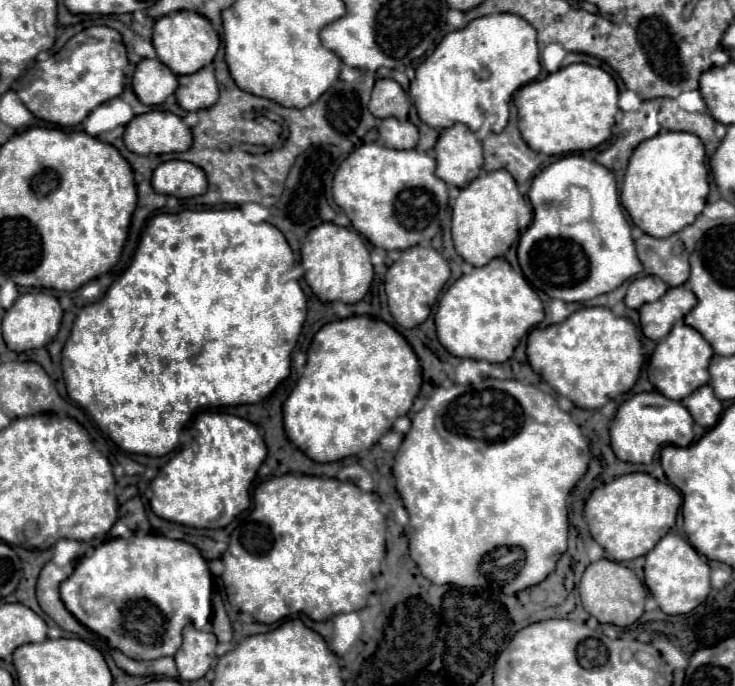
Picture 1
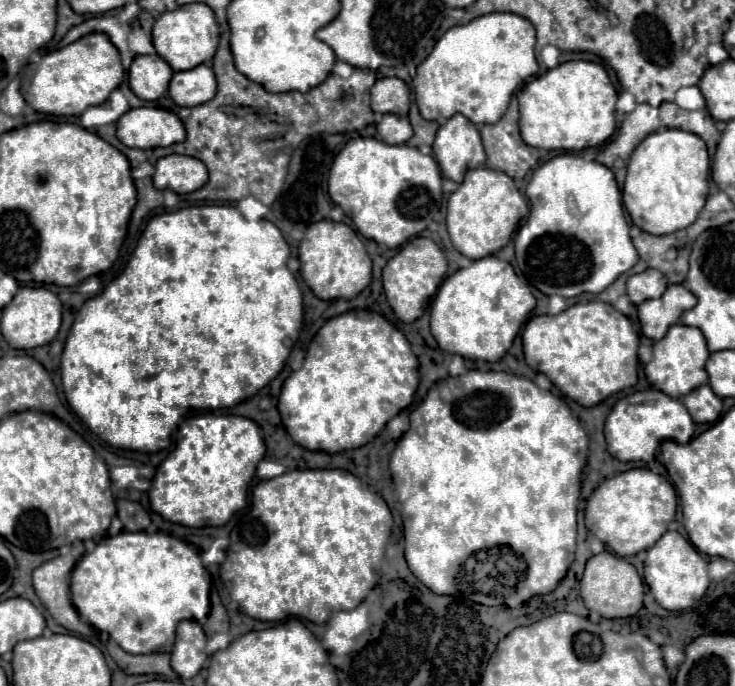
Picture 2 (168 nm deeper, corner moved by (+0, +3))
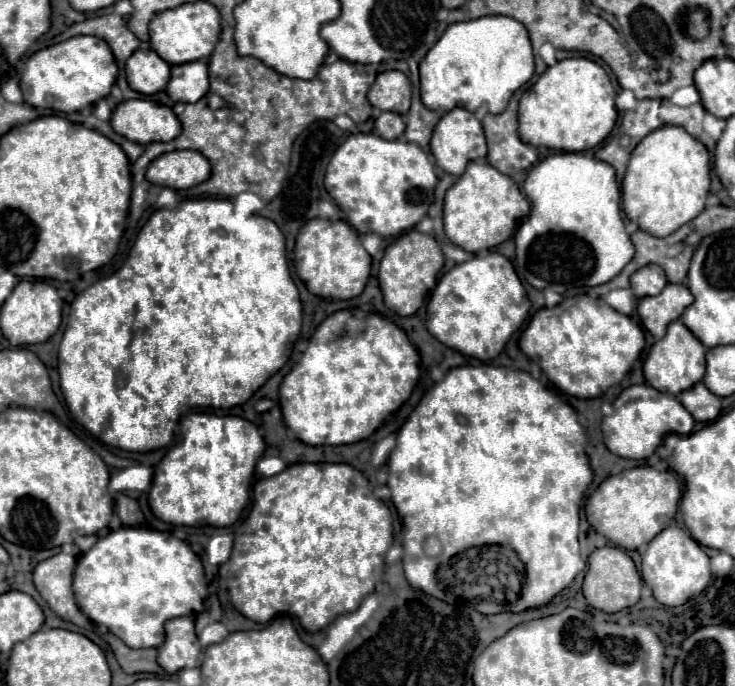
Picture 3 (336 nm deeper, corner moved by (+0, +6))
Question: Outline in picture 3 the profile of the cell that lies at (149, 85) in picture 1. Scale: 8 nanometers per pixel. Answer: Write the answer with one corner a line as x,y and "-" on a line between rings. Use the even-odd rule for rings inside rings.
152,48
136,50
126,60
126,78
132,90
156,94
164,90
170,80
170,64
164,62

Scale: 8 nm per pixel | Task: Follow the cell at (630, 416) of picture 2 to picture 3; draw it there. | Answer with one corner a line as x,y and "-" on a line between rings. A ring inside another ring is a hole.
646,384
622,390
612,406
614,414
602,420
602,436
608,450
622,458
650,458
666,434
690,434
694,428
692,414
680,402
676,402
674,396
658,392

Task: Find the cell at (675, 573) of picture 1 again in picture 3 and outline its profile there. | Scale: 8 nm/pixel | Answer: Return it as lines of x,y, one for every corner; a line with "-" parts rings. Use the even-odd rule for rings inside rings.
678,526
664,528
642,556
642,578
650,586
654,598
664,606
680,606
704,592
710,582
710,558
700,544

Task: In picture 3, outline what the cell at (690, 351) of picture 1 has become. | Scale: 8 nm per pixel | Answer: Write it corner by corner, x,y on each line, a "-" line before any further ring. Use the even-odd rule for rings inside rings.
676,320
668,326
666,336
660,338
650,348
650,352
644,360
646,382
650,386
654,386
656,390
662,390
662,392
668,392
668,394
674,394
674,396
688,390
696,382
700,382
704,378
704,372
706,372
704,346
698,342
698,338
694,338
694,334
690,334
690,330
686,330
686,326
680,320

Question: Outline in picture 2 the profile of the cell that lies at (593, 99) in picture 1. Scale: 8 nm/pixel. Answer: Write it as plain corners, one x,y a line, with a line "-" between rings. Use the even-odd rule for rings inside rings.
568,61
534,77
518,93
524,143
548,151
580,151
604,143
616,129
616,89
606,69
592,61

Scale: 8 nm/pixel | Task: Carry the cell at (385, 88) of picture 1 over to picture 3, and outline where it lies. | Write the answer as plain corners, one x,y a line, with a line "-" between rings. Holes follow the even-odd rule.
388,70
376,76
368,92
368,100
374,108
390,110
396,114
406,114
410,108
410,80
400,70

